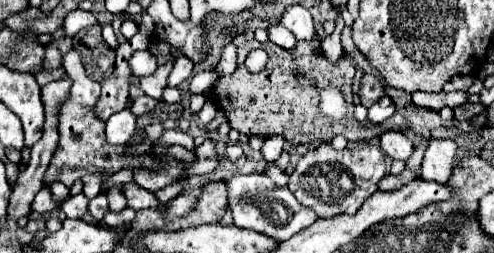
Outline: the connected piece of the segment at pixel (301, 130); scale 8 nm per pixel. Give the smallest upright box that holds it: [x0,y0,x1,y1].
[215,40,373,144]

